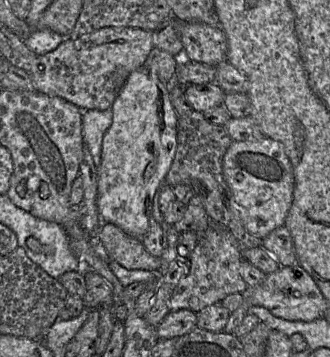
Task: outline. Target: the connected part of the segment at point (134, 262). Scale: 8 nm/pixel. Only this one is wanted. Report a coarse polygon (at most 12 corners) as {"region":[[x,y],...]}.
{"region":[[112,223],[99,238],[110,260],[126,269],[158,271],[160,258]]}

